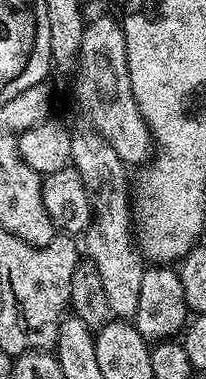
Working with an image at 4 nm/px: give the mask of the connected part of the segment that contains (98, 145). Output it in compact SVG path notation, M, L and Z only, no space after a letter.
M89 127L72 133L71 164L84 181L84 188L88 190L92 204L92 221L82 234L83 252L101 277L111 312L117 318L132 319L138 307L138 294L146 265L134 244L132 225L128 222L130 189L124 186L124 180L128 177L124 170L127 169L126 162L105 137L95 128Z

